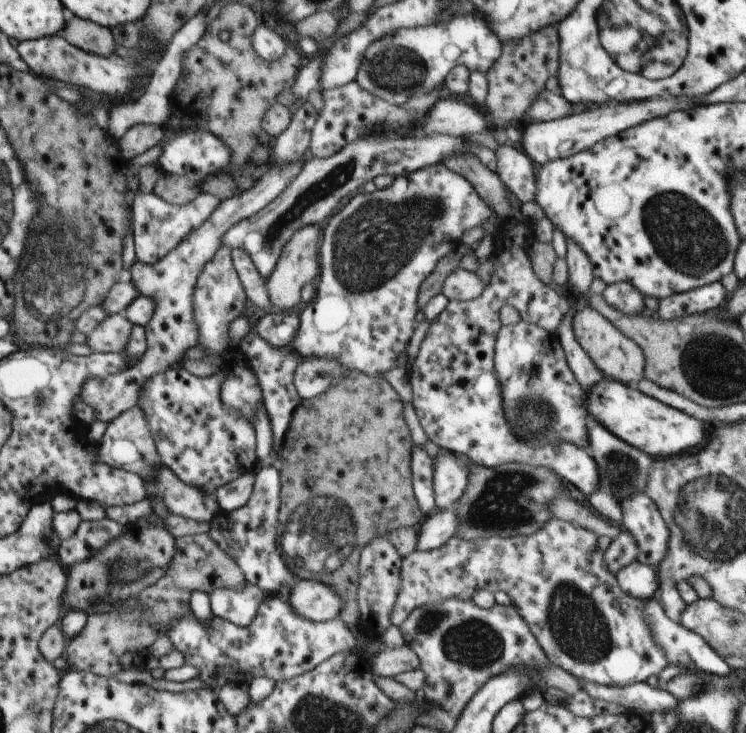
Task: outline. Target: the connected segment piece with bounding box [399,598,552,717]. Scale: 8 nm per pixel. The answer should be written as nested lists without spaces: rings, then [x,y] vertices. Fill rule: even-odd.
[[[446,598],[416,606],[399,630],[406,645],[418,656],[419,669],[428,678],[422,695],[455,717],[490,678],[520,664],[530,670],[552,666],[528,624],[512,605],[482,609],[472,599]]]

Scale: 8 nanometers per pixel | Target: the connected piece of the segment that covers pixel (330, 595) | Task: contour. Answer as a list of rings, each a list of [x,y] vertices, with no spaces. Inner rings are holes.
[[[297,579],[290,597],[286,598],[290,608],[304,620],[325,622],[339,617],[342,598],[334,588],[324,582]]]

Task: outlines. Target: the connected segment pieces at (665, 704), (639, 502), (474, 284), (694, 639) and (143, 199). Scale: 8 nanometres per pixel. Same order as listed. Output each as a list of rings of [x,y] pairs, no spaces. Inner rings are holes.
[[[582,682],[582,691],[588,696],[608,703],[620,704],[624,708],[649,716],[652,712],[672,712],[678,708],[678,700],[664,688],[652,688],[648,682],[624,687],[603,686],[594,682]]]
[[[644,492],[621,502],[624,526],[638,544],[637,562],[650,567],[661,566],[668,552],[670,530],[658,511],[657,504]]]
[[[458,267],[446,278],[443,294],[449,302],[467,302],[476,300],[484,292],[484,288],[486,286],[476,272],[468,272],[468,270]]]
[[[655,597],[648,601],[648,606],[644,608],[644,616],[650,622],[650,632],[654,636],[654,640],[662,646],[662,650],[666,650],[664,654],[668,656],[668,665],[682,666],[682,668],[698,668],[702,672],[708,674],[716,674],[716,676],[728,676],[730,674],[730,666],[726,664],[726,660],[696,632],[691,632],[678,622],[673,622],[666,616],[661,606],[659,597]]]
[[[140,190],[134,194],[132,213],[132,234],[134,240],[134,250],[136,261],[140,264],[152,265],[165,259],[186,236],[190,235],[192,230],[200,228],[205,224],[210,216],[213,215],[222,202],[217,196],[200,192],[192,202],[184,205],[171,204],[168,201],[162,200],[161,197],[154,193],[142,194]]]

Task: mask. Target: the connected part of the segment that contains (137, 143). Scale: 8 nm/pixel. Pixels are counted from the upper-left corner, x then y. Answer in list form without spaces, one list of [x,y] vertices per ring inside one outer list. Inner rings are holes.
[[[134,124],[130,126],[122,138],[118,140],[121,155],[126,161],[142,156],[150,148],[159,144],[164,138],[164,129],[150,124]]]

